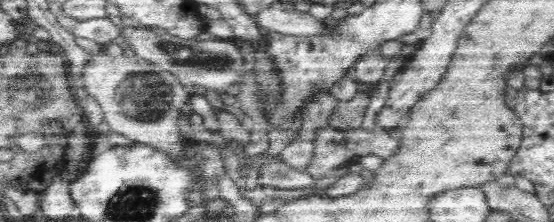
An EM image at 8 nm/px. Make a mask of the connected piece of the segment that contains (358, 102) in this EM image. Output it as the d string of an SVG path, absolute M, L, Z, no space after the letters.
M364 88L352 101L338 102L328 121L336 131L352 131L362 128L362 119L370 101L371 89Z

